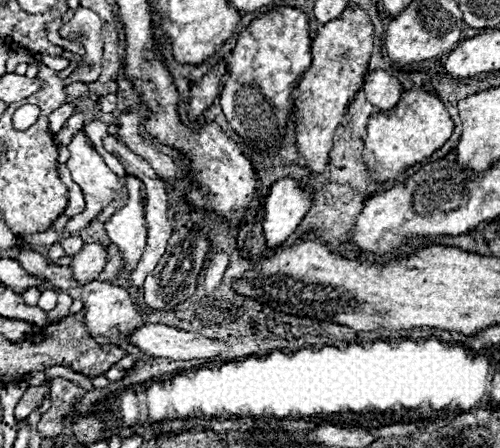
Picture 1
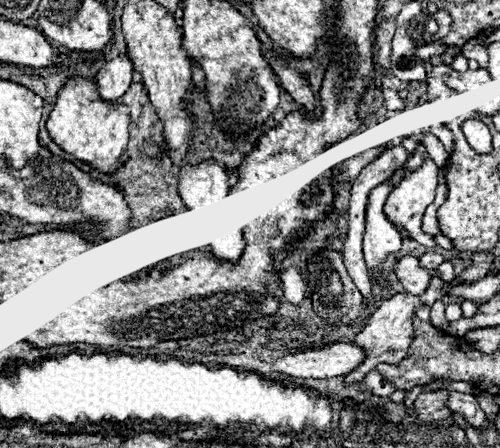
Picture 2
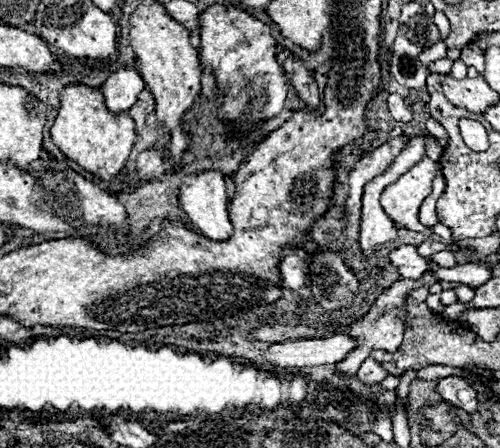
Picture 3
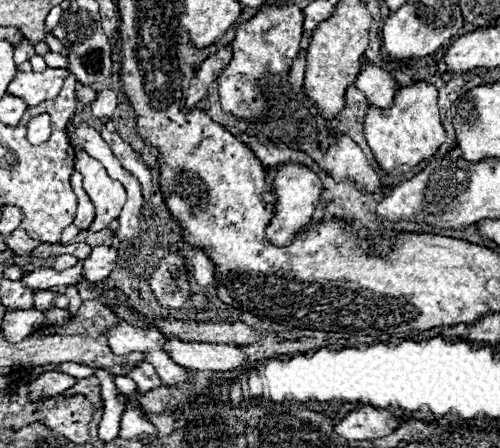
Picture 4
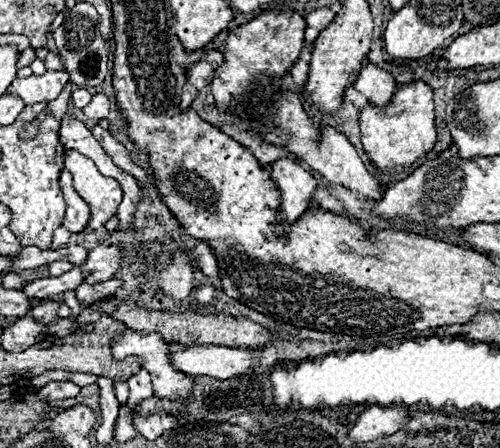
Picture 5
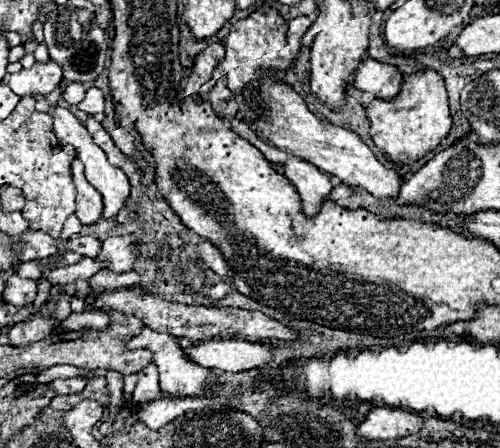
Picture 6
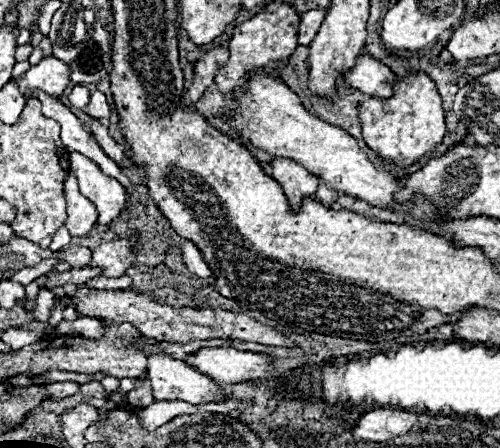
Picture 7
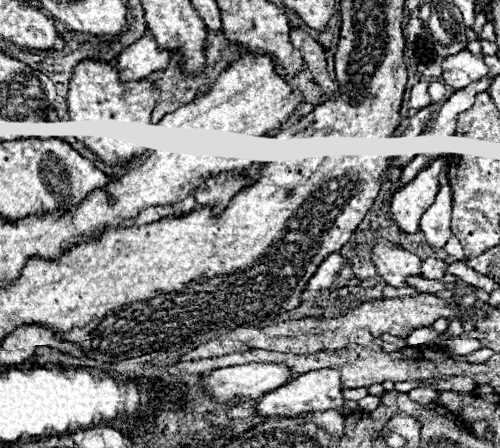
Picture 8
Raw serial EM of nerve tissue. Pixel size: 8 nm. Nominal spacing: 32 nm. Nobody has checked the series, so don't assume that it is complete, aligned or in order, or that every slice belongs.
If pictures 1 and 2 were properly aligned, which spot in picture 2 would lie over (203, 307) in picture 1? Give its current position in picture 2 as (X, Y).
(301, 326)

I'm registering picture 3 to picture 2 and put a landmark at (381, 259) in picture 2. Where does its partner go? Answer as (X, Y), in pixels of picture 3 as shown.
(378, 249)

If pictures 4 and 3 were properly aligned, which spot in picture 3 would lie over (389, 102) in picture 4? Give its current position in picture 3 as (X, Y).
(109, 103)

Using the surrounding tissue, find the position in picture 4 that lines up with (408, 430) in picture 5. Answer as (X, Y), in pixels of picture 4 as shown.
(406, 434)

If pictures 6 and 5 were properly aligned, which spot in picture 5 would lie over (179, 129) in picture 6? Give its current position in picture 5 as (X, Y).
(169, 136)

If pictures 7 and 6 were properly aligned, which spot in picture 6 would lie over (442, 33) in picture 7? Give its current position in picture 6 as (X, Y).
(452, 27)

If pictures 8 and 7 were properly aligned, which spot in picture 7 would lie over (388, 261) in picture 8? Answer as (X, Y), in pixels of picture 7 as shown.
(127, 250)

